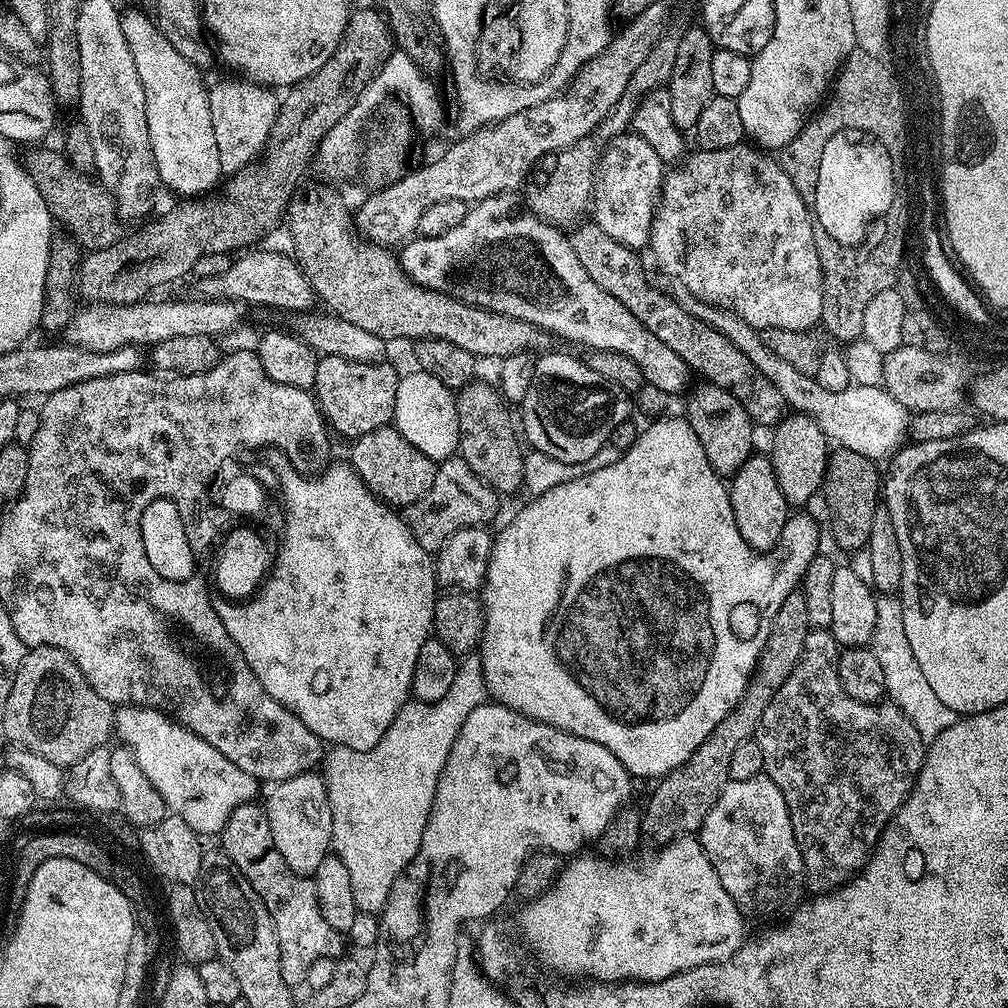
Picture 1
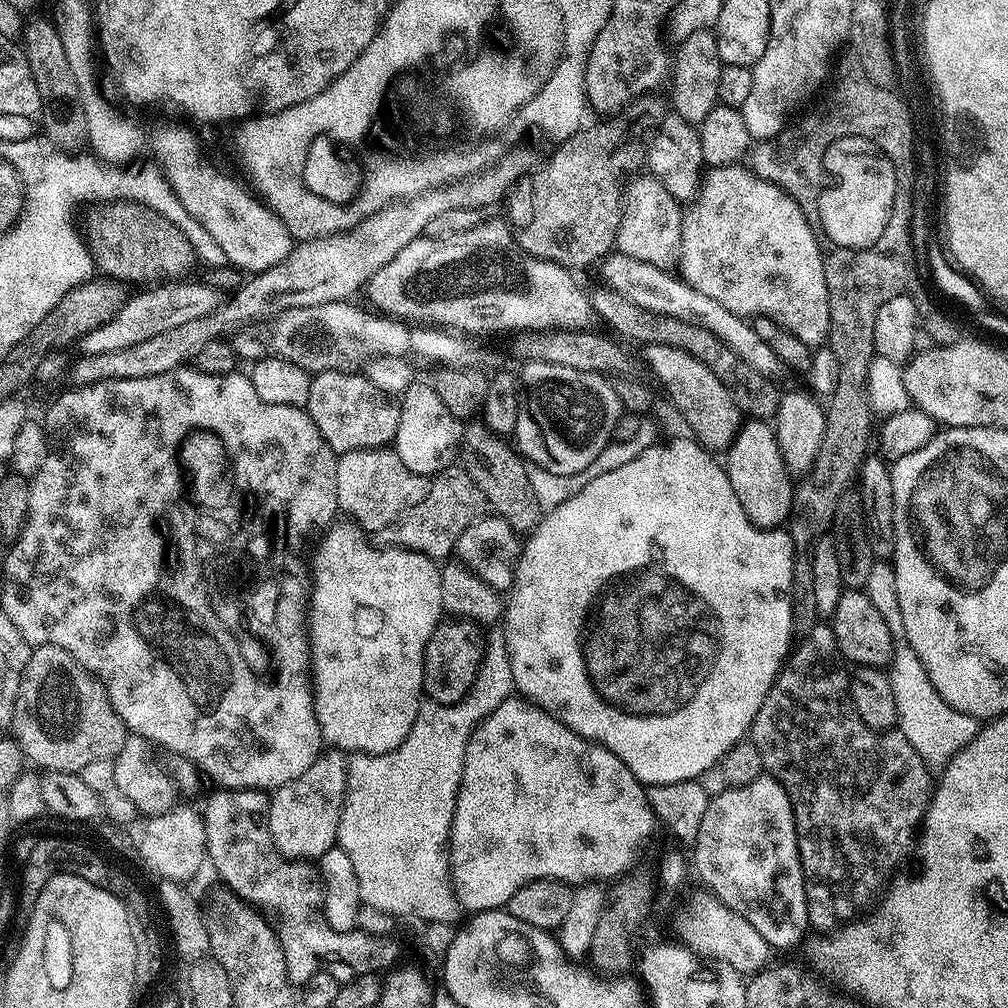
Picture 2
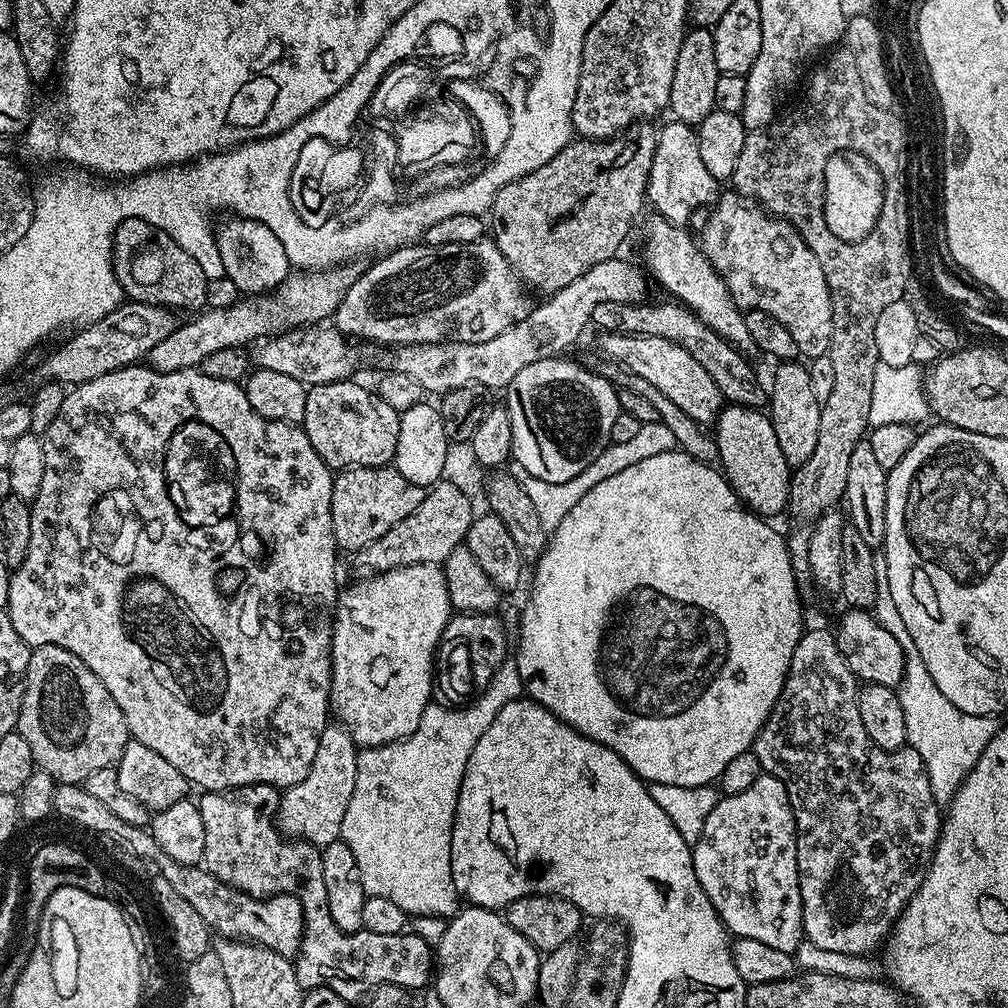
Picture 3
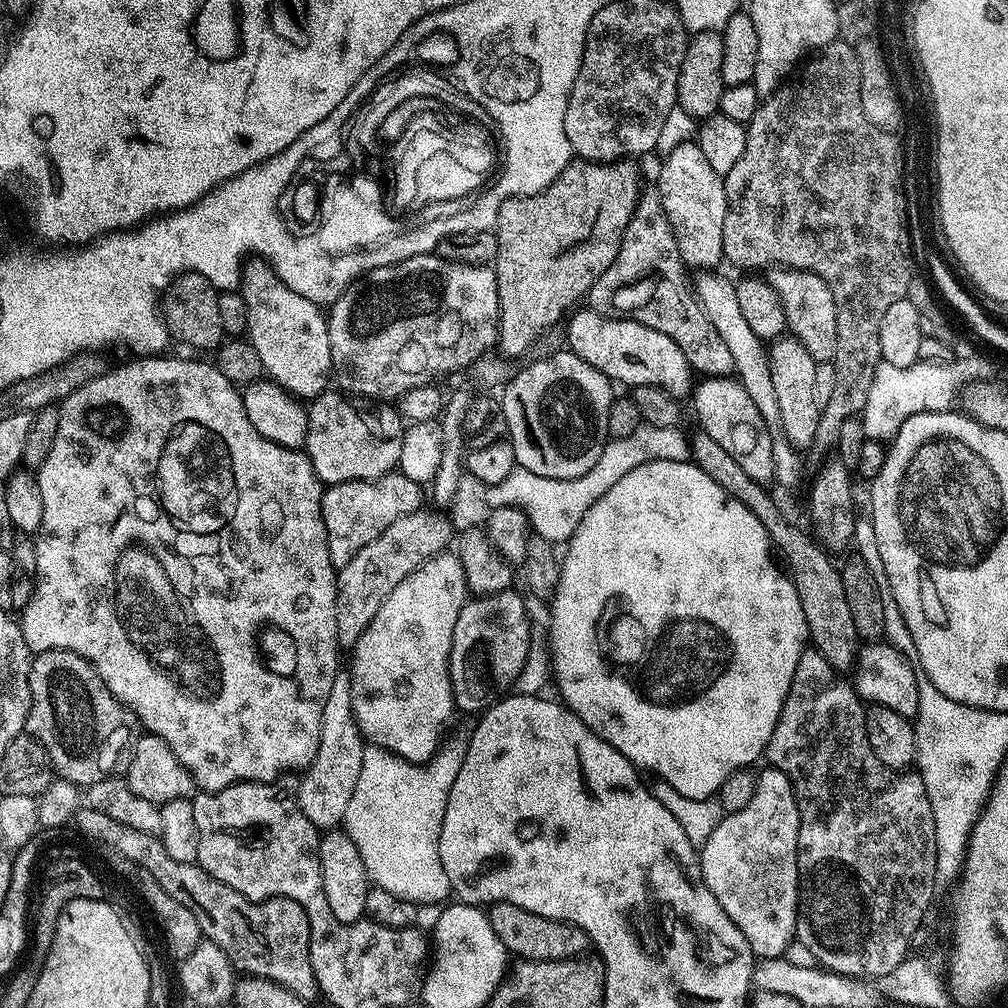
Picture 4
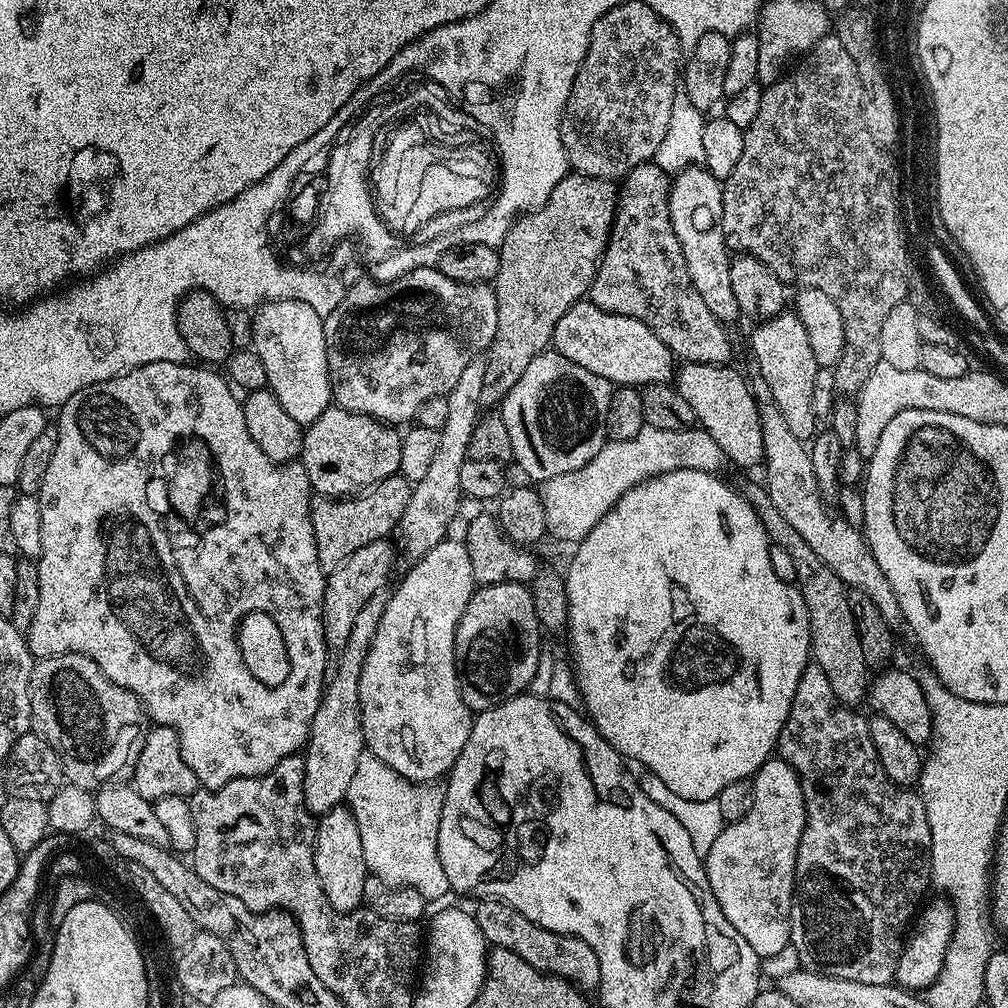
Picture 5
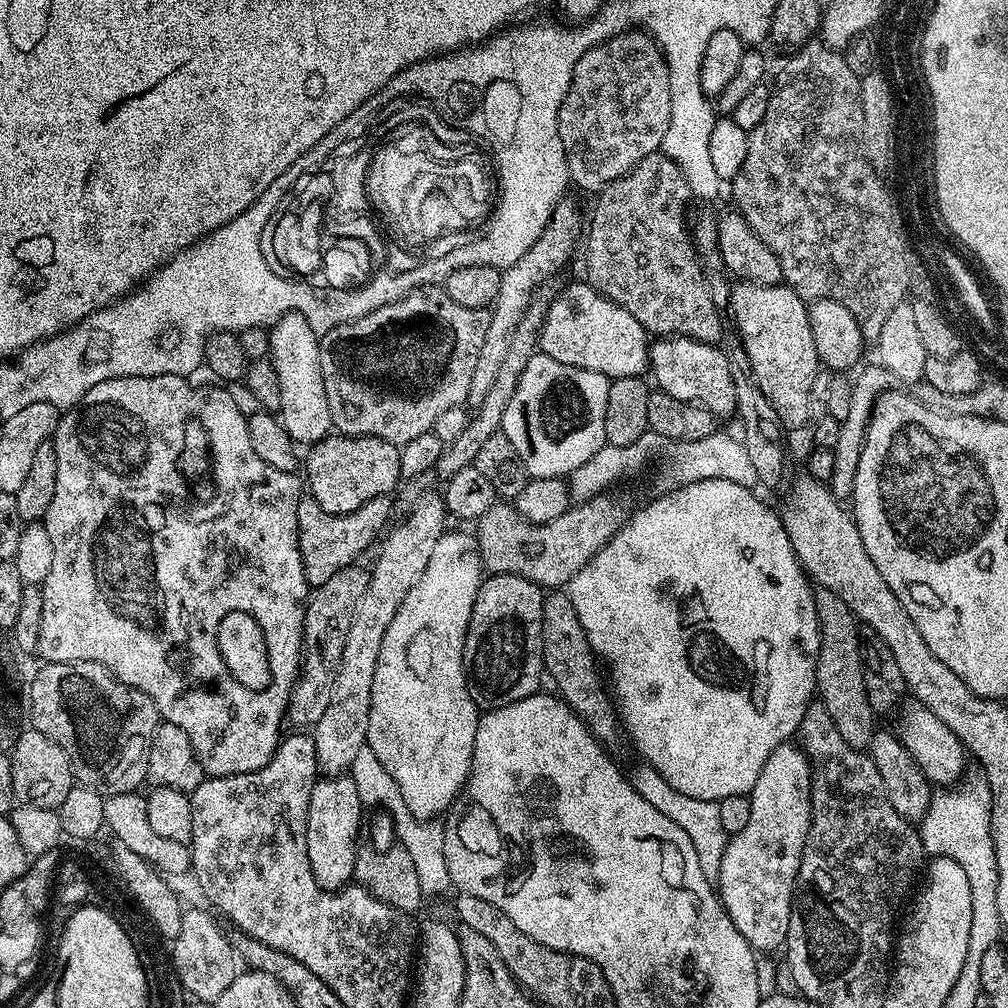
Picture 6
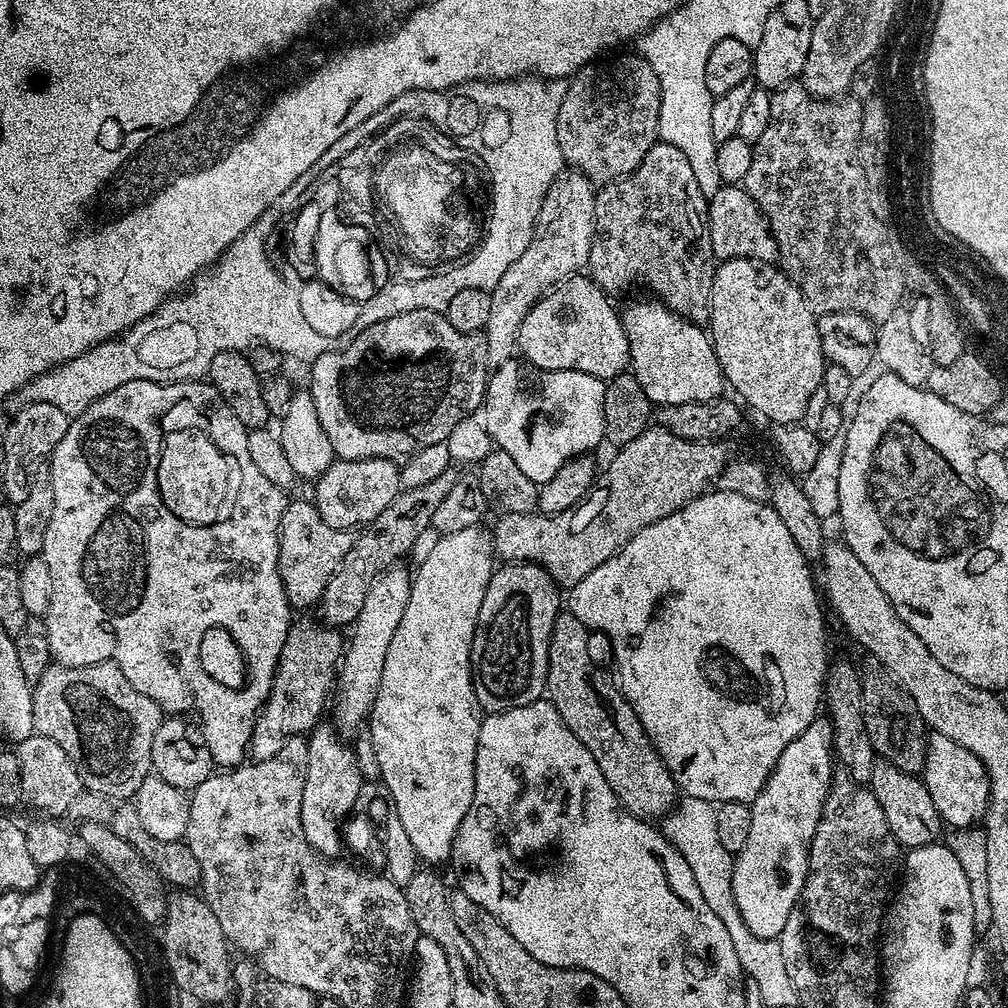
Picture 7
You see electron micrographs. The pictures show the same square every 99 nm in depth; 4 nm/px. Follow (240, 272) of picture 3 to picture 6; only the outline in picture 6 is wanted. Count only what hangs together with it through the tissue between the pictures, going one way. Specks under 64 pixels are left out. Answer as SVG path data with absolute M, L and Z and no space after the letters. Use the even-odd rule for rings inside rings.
M287 312L282 319L271 325L268 338L268 356L278 374L278 390L282 394L278 419L284 425L286 434L290 434L297 445L314 445L326 439L333 431L326 402L326 386L322 382L318 334L302 314Z

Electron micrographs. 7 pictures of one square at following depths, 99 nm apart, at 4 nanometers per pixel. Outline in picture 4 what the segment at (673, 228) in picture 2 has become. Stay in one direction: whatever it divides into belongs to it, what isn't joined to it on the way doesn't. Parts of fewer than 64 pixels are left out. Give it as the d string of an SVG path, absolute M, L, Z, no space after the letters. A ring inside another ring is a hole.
M704 270L699 273L700 276L694 280L694 291L697 300L699 300L706 318L714 322L714 330L718 330L722 342L726 342L730 355L734 358L735 379L750 394L754 406L758 406L758 414L766 422L766 426L773 434L780 432L780 415L778 414L778 397L774 391L774 381L770 379L770 362L768 361L768 348L765 341L750 330L750 325L746 323L742 309L738 306L738 294L736 293L736 284L728 281L726 277L719 276L719 271Z

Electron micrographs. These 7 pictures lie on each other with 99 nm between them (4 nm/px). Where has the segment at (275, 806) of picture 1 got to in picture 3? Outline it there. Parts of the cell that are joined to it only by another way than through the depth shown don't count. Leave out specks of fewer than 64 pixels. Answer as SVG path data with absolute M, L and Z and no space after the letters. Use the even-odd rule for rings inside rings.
M339 722L329 723L318 738L318 751L310 774L292 788L283 789L280 809L276 811L276 823L285 837L304 840L307 844L323 846L340 839L342 818L346 818L346 806L354 798L354 774L358 770L356 754L358 745Z

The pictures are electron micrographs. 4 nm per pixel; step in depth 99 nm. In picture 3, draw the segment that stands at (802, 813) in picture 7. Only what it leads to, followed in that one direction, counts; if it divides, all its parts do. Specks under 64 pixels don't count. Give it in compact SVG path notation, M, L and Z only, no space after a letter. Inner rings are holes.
M761 774L754 782L754 786L742 790L742 794L721 795L716 801L714 810L710 810L710 818L706 818L706 826L702 826L702 838L698 838L698 842L691 845L691 849L694 874L698 874L698 882L702 886L702 890L706 890L706 898L710 898L714 910L720 915L720 921L733 937L762 942L762 946L770 946L774 950L782 950L783 952L795 953L797 951L796 947L799 946L800 940L802 944L805 934L804 919L802 918L802 894L800 893L798 862L796 861L796 823L790 806L790 798L786 794L786 786L782 786L782 782L778 782L778 778Z

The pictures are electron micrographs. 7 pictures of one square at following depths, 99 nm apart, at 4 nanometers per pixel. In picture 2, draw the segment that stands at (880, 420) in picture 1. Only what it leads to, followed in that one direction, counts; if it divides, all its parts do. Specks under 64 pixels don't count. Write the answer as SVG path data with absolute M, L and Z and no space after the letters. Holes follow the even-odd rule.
M613 251L605 256L602 267L608 271L607 287L618 293L619 296L625 296L634 306L654 314L678 318L687 324L702 326L702 330L710 330L710 334L714 334L714 338L718 338L726 346L730 346L730 350L734 354L738 354L738 358L742 358L742 362L746 362L746 366L758 370L758 374L776 378L779 372L785 371L784 363L780 361L778 354L774 354L774 350L770 350L770 346L766 346L766 342L762 342L756 327L745 317L726 310L726 306L722 306L722 302L714 302L714 298L709 298L706 294L694 290L694 286L690 286L683 278L673 274L669 269L650 266L650 262L638 262L638 258L630 258L618 251Z

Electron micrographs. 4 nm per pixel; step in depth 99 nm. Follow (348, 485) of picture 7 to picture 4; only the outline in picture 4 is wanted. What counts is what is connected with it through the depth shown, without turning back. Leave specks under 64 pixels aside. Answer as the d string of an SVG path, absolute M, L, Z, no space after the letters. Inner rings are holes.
M325 390L307 405L308 429L303 451L307 452L321 484L351 480L377 480L400 463L405 421L391 403L369 400L343 391Z

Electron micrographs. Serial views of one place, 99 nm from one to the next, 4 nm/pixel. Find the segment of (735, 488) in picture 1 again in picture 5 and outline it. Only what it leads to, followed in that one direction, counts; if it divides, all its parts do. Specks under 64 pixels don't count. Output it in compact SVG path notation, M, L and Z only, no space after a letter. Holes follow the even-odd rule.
M685 364L679 365L678 371L674 376L674 386L690 402L690 407L694 409L696 423L704 431L722 446L725 457L732 460L740 468L752 468L761 463L764 458L764 447L762 446L762 426L760 425L760 405L756 403L756 397L753 396L749 381L744 380L740 372L735 372L735 367L725 366L723 364Z

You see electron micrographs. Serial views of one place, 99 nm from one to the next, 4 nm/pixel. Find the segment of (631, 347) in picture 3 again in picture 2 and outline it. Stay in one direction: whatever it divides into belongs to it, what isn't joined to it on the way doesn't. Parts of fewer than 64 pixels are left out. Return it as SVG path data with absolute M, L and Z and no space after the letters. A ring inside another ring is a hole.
M650 344L645 352L653 374L660 379L661 386L672 395L673 406L688 423L688 428L692 431L689 433L709 452L727 453L740 433L742 413L726 386L722 386L722 382L718 382L718 378L714 378L714 374L710 374L710 370L702 366L702 362L698 362L698 358L690 358L686 350Z

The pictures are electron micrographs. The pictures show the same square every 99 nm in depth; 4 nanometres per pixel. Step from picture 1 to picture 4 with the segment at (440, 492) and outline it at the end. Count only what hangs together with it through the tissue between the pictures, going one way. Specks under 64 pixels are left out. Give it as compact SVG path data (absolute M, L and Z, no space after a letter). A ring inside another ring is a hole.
M421 510L390 522L370 546L362 546L346 566L336 574L336 617L338 618L338 642L341 649L351 649L360 631L367 626L382 602L388 600L389 594L414 570L422 567L427 560L433 560L453 543L453 522L440 512Z

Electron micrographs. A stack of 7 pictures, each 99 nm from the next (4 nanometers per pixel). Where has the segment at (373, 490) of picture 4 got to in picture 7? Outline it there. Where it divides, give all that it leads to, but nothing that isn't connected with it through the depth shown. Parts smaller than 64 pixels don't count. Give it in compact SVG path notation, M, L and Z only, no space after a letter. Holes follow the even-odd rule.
M289 499L280 523L280 545L278 546L278 566L284 592L293 609L319 605L320 595L326 590L332 575L342 566L346 550L350 550L354 536L351 531L326 526L322 514L318 514L311 499Z

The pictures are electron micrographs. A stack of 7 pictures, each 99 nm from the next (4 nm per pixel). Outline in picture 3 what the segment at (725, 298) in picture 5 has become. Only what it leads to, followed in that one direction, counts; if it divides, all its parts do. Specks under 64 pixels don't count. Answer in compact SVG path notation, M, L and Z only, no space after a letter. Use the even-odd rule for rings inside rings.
M675 118L669 119L669 121L665 128L659 129L656 138L654 162L650 166L646 200L651 207L653 204L656 207L653 209L669 220L671 224L684 226L689 223L687 220L699 208L707 209L717 199L718 182L710 174L710 170L706 170L706 166L702 162L695 127L691 124L683 124L682 121Z

